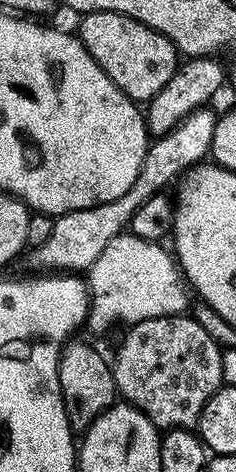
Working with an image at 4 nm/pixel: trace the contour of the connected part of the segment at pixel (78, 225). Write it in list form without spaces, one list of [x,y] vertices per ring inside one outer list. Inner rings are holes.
[[[206,106],[195,110],[175,130],[166,136],[158,136],[149,145],[143,158],[143,166],[139,170],[139,178],[131,182],[131,190],[115,198],[115,202],[107,202],[99,206],[91,206],[83,210],[71,210],[67,214],[56,217],[51,226],[51,235],[47,242],[36,245],[28,253],[30,269],[52,270],[57,274],[85,274],[89,267],[103,254],[107,242],[111,238],[122,235],[130,227],[132,216],[148,199],[157,193],[164,193],[168,184],[172,185],[182,174],[197,167],[210,155],[212,139],[218,113],[212,112],[212,107]],[[173,180],[173,181],[172,181]]]

